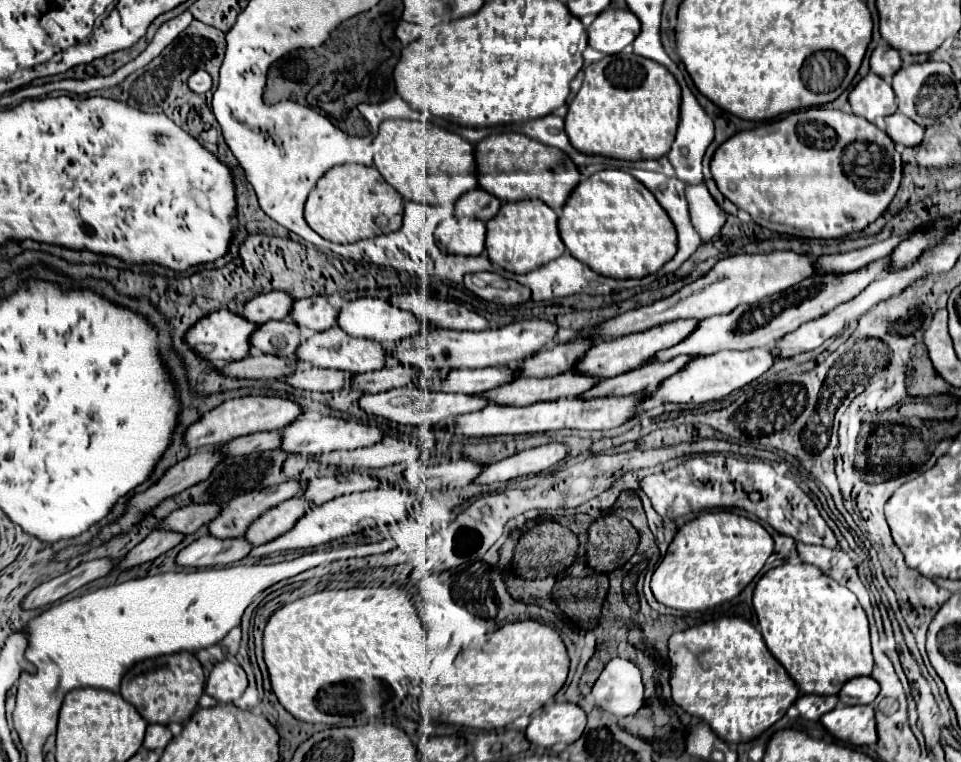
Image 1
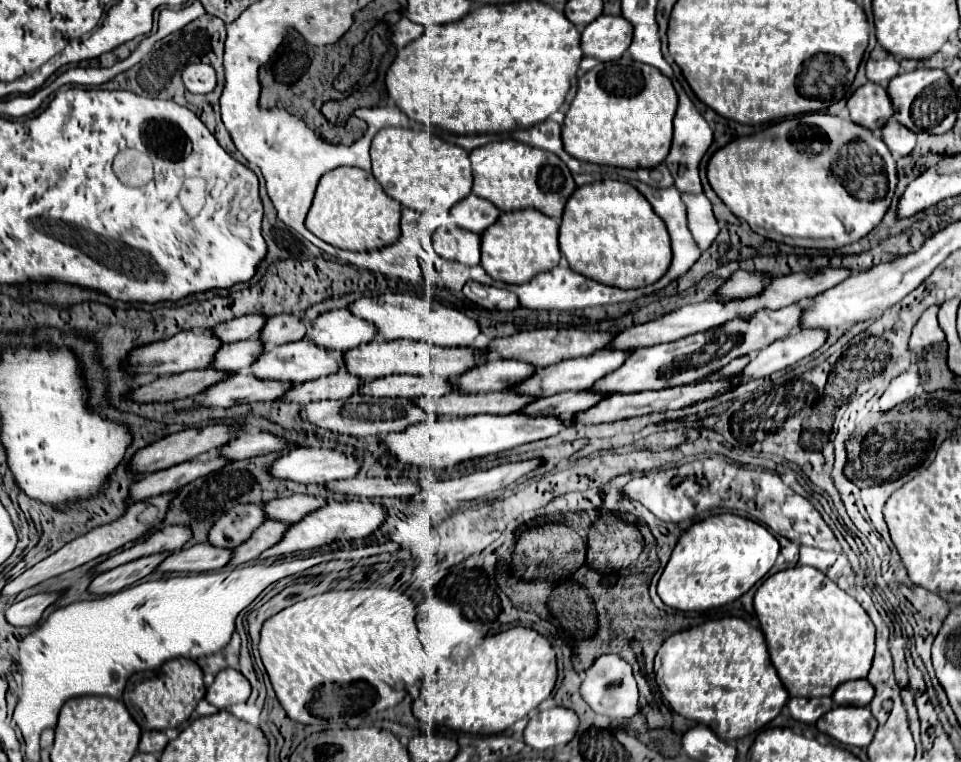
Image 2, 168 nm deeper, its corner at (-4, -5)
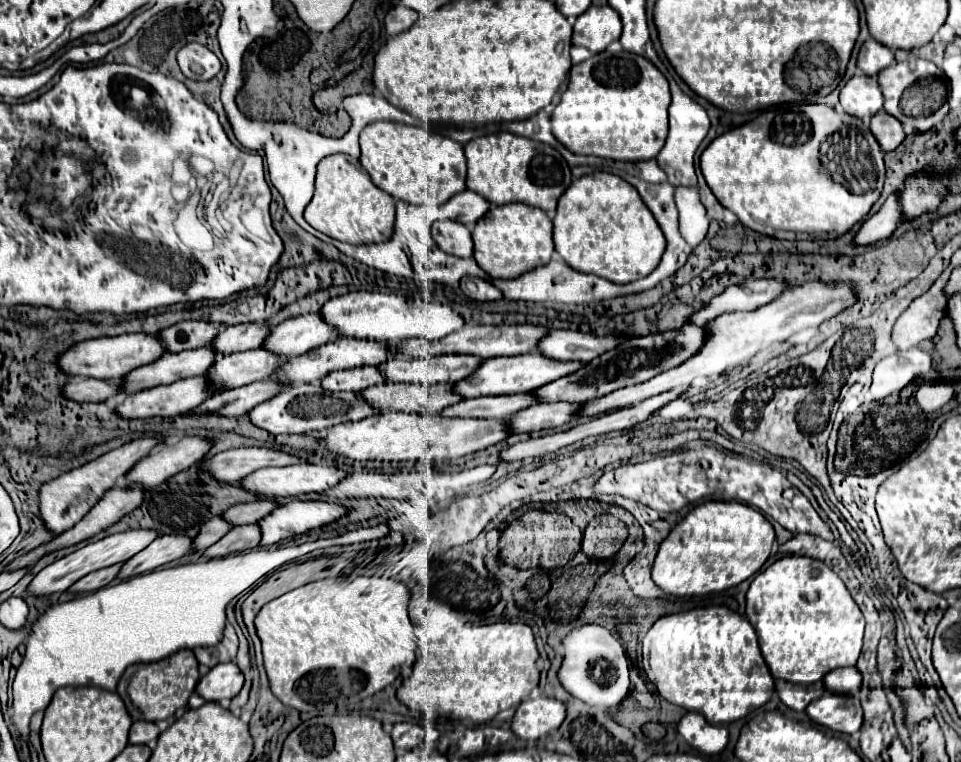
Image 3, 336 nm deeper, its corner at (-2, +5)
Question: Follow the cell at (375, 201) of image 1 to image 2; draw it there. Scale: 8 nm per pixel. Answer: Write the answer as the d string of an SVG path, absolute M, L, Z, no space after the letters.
M337 167L325 173L317 185L313 205L307 213L307 229L339 249L369 251L397 241L401 229L401 205L389 199L373 173L357 167Z

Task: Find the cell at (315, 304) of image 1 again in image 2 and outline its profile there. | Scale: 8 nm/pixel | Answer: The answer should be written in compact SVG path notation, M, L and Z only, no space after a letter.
M283 313L275 315L267 321L265 329L261 329L259 337L265 345L283 345L291 341L301 341L309 333L309 323L301 315Z

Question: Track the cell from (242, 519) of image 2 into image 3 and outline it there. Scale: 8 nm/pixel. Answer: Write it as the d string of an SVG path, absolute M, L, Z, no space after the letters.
M221 517L209 519L207 523L201 525L201 531L199 531L197 537L193 539L193 553L205 551L209 545L217 543L229 529L231 529L231 525L229 525L227 521L223 521Z

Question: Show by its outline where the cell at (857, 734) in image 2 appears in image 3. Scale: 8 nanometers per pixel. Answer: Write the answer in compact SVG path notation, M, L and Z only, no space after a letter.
M825 693L807 707L807 715L815 723L825 725L839 733L855 733L863 723L859 697L851 697L851 695Z

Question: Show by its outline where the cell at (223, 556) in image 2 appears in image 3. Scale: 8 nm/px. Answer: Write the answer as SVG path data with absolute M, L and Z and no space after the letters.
M163 535L151 541L143 551L139 551L139 555L133 555L131 561L125 561L117 579L129 579L153 571L187 553L191 553L191 539L183 535Z

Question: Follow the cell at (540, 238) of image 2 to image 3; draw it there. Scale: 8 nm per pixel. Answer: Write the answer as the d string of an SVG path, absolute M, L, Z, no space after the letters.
M523 203L493 205L491 211L487 211L487 215L483 215L483 219L479 219L475 225L473 243L473 257L489 277L515 279L517 275L527 273L551 259L551 219L545 215L545 211Z

